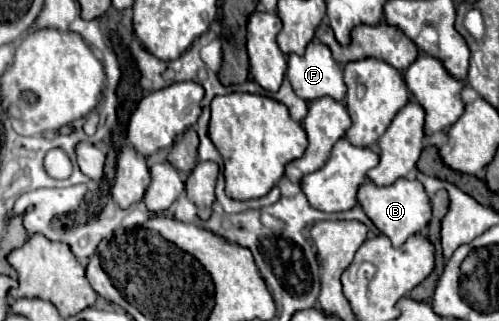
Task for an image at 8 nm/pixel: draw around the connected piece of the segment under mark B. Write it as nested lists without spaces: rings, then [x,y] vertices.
[[[401,179],[389,187],[379,187],[371,181],[365,181],[359,189],[359,205],[367,213],[367,217],[375,223],[375,227],[385,233],[395,247],[401,247],[411,235],[427,229],[433,213],[431,213],[431,197],[427,195],[423,183],[417,179]]]

